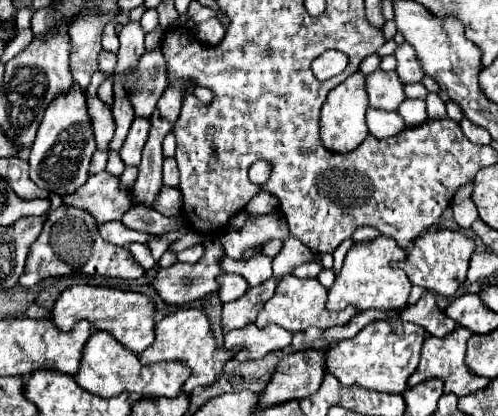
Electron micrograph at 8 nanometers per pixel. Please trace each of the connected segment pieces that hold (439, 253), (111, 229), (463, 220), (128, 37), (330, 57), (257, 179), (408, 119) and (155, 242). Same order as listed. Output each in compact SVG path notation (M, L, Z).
M453 230L427 232L413 242L413 250L401 262L401 268L407 272L407 278L411 280L411 284L441 296L453 296L457 288L465 282L465 274L467 274L469 258L473 250L475 250L475 242L461 232L453 232Z
M117 220L99 224L97 228L99 228L99 234L103 236L103 240L107 240L109 244L117 244L117 246L129 246L131 242L145 242L151 238L145 232L129 230L127 226L123 226L123 222L117 222Z
M463 184L463 188L459 188L459 192L455 192L455 200L451 204L455 222L461 228L469 228L475 222L475 218L479 218L477 208L471 200L471 192L473 192L473 184Z
M129 20L127 24L121 26L119 32L121 48L117 52L117 70L115 74L125 74L129 66L135 66L139 62L139 56L145 52L145 30L141 28L139 22Z
M327 50L313 60L311 70L317 80L329 80L329 78L341 74L345 70L345 66L347 66L347 56L343 56L343 52Z
M257 160L257 162L249 168L249 178L251 178L255 184L259 184L259 186L263 186L263 184L267 182L269 174L271 174L271 164L267 164L267 160Z
M405 100L405 102L401 102L397 112L403 116L407 126L419 126L427 120L425 100Z
M153 238L153 240L149 240L149 242L147 242L147 246L149 246L149 250L151 250L153 258L155 258L155 260L159 260L159 256L161 256L163 252L167 252L169 242L165 242L163 238Z

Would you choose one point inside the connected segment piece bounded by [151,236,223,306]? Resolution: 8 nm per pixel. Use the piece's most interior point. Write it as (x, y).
(179, 284)

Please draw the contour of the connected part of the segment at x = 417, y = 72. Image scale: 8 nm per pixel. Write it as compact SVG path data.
M407 42L401 44L397 48L395 56L397 56L397 74L399 74L403 84L419 82L423 78L423 68L421 68L411 44L407 44Z

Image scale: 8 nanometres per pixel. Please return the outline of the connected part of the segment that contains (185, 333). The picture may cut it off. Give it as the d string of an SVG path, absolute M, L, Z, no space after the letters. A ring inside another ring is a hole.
M181 308L181 310L165 316L155 326L157 326L155 328L155 342L143 354L139 354L139 360L141 360L141 364L175 360L175 362L181 362L187 368L191 368L191 376L187 378L187 382L183 386L185 394L189 394L195 386L211 386L215 382L217 374L221 372L223 364L235 356L235 350L225 350L215 344L211 328L209 328L209 320L203 310Z

